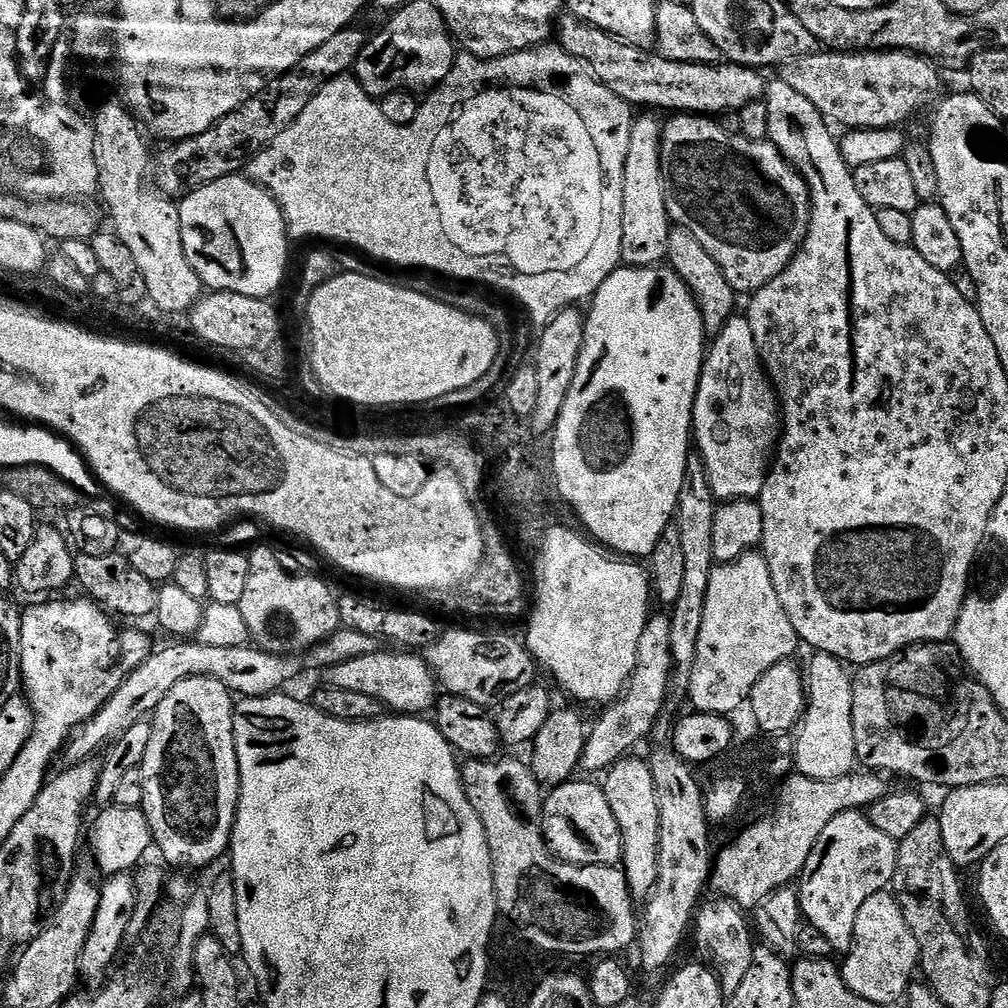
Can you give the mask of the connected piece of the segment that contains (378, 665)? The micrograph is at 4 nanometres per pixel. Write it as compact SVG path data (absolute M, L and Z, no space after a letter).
M381 650L366 654L363 658L350 658L338 666L327 669L328 684L342 690L354 690L357 694L367 694L378 698L385 709L396 714L424 714L433 707L438 699L438 681L427 659L412 650Z

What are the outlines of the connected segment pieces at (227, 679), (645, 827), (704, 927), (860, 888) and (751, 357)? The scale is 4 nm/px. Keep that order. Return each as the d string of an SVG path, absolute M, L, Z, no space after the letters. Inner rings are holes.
M172 642L169 648L153 651L148 660L131 672L118 688L111 699L107 701L80 728L72 733L62 760L65 765L80 764L83 760L93 759L97 754L116 743L130 726L140 720L151 717L156 707L182 682L191 676L209 676L218 678L237 697L271 696L279 693L300 672L299 655L279 656L277 652L267 652L259 646L206 646L199 642ZM101 751L101 752L100 752ZM100 752L100 753L96 753Z
M629 754L608 769L602 780L602 787L606 794L606 802L610 802L610 810L614 810L614 818L618 818L618 826L622 830L624 877L628 879L633 897L647 898L652 895L652 888L658 878L660 849L658 794L654 790L651 763L647 759L639 760L636 754Z
M716 896L713 897L712 899L708 901L708 899L700 906L700 908L697 909L697 914L694 918L694 923L692 927L692 939L694 938L696 942L696 950L697 952L701 955L699 956L701 958L701 961L710 966L713 972L715 972L717 979L719 981L719 984L724 992L725 997L733 996L734 993L738 992L738 987L742 986L742 981L744 978L746 978L746 973L748 970L750 970L750 966L753 964L753 950L756 947L755 941L752 941L752 936L754 940L754 934L748 919L748 922L745 918L747 916L745 914L745 911L740 907L739 903L735 900L730 900L727 897L721 897L721 896Z
M860 810L838 814L818 834L818 842L814 842L814 850L810 850L810 858L806 858L806 866L798 877L798 895L800 910L805 921L812 923L812 928L839 954L846 954L854 942L854 922L858 918L858 910L862 910L862 902L870 898L870 894L885 891L891 885L896 869L897 841L891 840L886 833L878 830L874 822Z
M747 315L729 318L707 349L692 411L692 431L717 501L757 499L780 442L782 409L760 361Z

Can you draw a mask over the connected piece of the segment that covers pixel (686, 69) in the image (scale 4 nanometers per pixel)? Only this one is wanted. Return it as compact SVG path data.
M571 14L559 17L554 36L568 55L593 72L610 91L618 94L618 98L637 109L640 107L640 110L665 108L668 114L723 114L739 112L741 108L765 99L766 80L755 68L731 62L674 62L655 51L619 40L606 30L582 22Z

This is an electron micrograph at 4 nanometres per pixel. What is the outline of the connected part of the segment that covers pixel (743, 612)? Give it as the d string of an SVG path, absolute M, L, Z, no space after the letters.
M763 551L747 552L734 562L717 564L710 574L710 590L706 590L706 615L702 618L698 654L688 687L691 707L698 712L717 714L733 714L743 704L745 707L758 678L762 678L770 666L778 666L778 662L793 659L797 655L796 644L796 631L794 626L790 626L790 618L786 618L786 610L782 610L782 602L778 602L778 594L770 578L770 566Z

